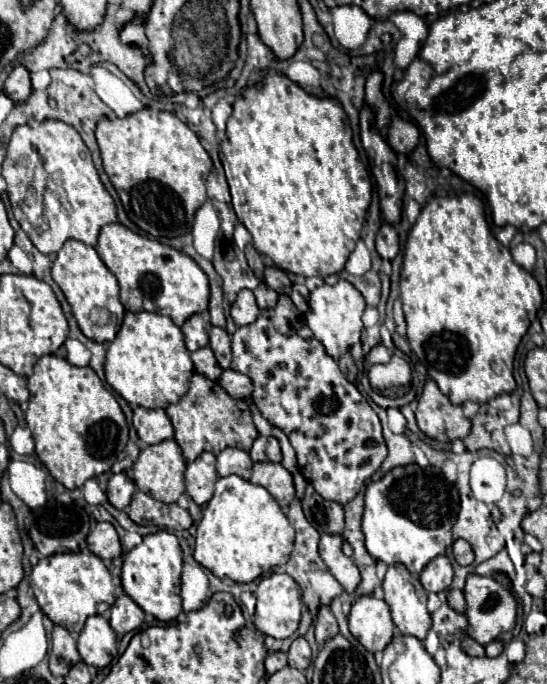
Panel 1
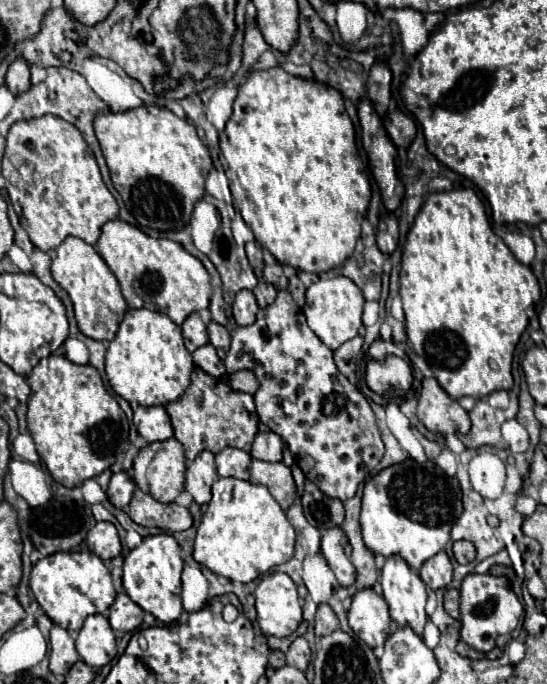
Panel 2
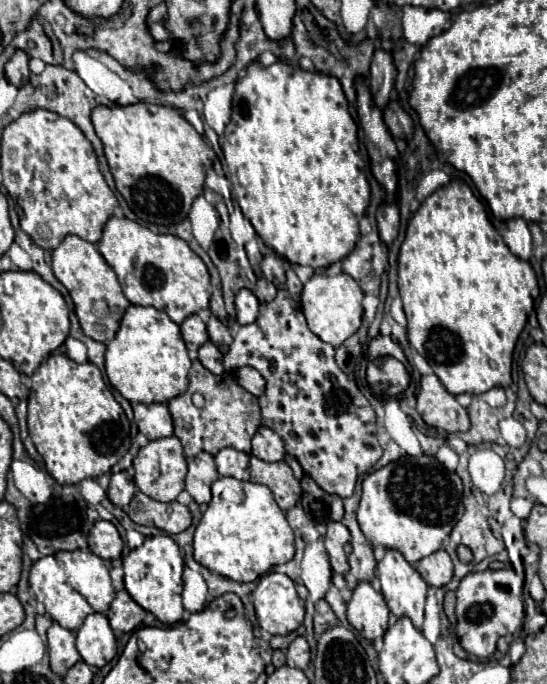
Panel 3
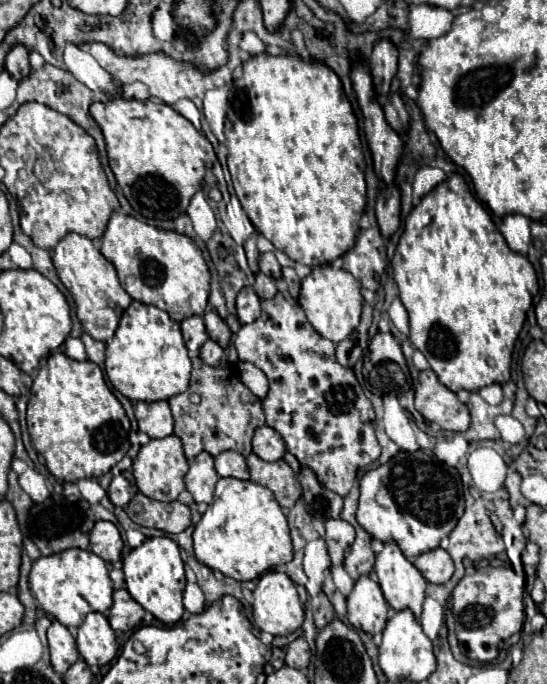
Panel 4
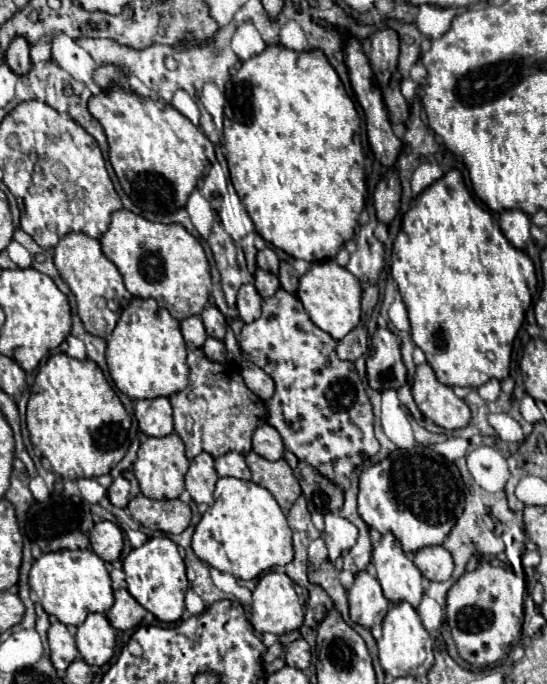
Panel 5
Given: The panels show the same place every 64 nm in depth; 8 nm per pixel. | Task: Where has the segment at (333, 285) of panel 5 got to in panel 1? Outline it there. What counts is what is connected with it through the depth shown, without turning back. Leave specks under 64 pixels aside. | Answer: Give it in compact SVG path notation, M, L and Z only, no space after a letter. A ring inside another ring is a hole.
M338 280L334 286L320 286L314 292L310 292L308 300L308 312L306 312L306 322L310 330L314 332L314 338L326 348L326 354L332 356L334 360L340 360L346 352L352 350L354 344L360 342L362 338L362 312L366 308L366 302L362 294L346 280Z

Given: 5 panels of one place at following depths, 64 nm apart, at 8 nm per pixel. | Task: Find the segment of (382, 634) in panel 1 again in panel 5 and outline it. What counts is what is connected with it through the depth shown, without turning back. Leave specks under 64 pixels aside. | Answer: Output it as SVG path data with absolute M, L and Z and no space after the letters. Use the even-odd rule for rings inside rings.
M368 572L356 574L354 586L348 590L348 604L352 622L358 622L368 630L380 626L390 608L390 602L384 598L378 580Z

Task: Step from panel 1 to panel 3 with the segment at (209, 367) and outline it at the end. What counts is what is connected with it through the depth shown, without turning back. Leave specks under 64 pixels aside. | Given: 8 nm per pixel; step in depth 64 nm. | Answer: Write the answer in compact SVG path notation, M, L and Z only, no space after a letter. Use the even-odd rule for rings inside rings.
M212 342L204 344L204 346L198 350L198 360L200 360L202 366L204 366L206 370L210 370L212 374L224 374L222 354L220 354L220 350L218 350Z

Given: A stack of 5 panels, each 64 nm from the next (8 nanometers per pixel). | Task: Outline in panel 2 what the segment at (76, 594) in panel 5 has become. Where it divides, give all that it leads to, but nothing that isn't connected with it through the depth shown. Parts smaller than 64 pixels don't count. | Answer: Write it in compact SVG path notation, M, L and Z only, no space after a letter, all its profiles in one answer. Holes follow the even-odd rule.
M56 552L42 558L32 568L30 588L46 616L68 632L78 632L90 614L106 612L116 598L110 570L92 552Z

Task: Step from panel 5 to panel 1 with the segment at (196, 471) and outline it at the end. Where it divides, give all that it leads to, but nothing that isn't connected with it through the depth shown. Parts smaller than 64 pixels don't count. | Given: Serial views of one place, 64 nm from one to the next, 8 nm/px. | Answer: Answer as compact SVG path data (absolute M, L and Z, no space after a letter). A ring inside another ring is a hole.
M202 452L186 468L186 492L196 504L202 506L212 498L218 478L220 476L216 472L216 456L210 452Z

